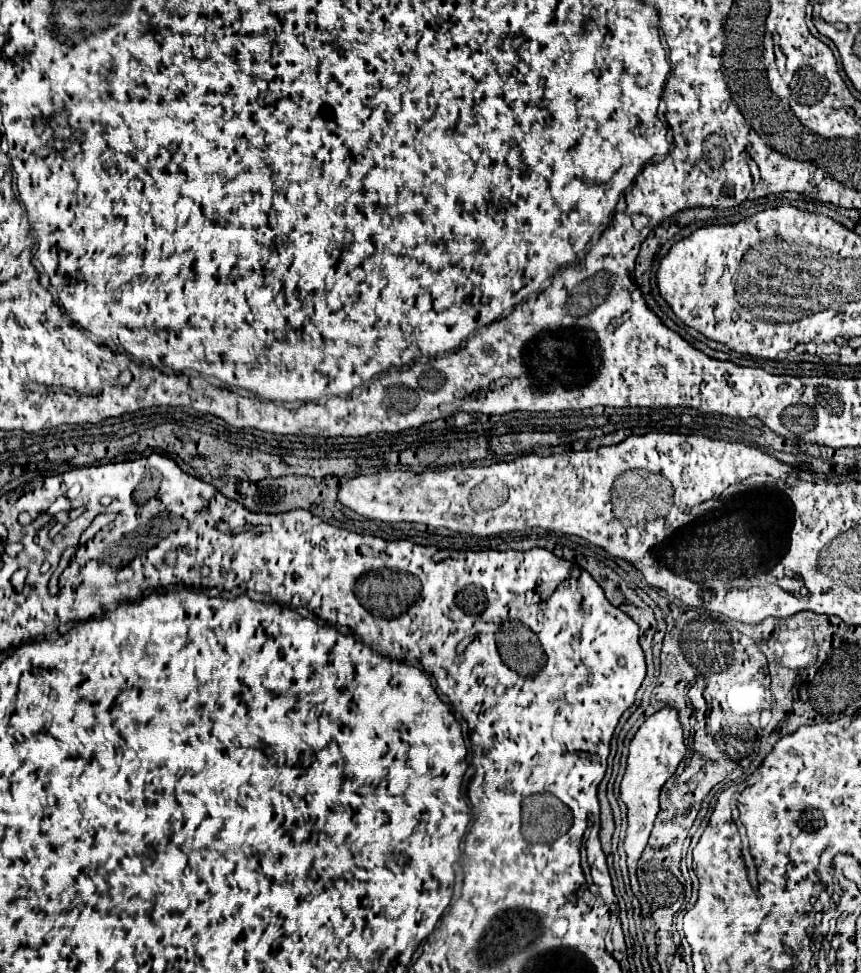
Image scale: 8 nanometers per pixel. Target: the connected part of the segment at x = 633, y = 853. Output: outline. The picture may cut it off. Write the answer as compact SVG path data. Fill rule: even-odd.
M666 707L666 709L660 709L658 713L654 713L652 717L648 717L642 723L642 727L638 729L638 733L634 735L634 739L630 743L628 767L626 767L626 773L624 773L622 783L620 783L620 799L628 807L628 831L626 831L626 839L624 839L624 851L628 855L631 889L634 891L634 895L640 899L642 911L650 911L650 905L646 903L646 899L640 893L640 887L638 887L638 881L636 881L636 863L638 863L638 859L640 859L644 847L646 847L654 819L660 811L660 807L658 807L660 789L674 775L678 763L682 761L682 757L686 753L682 727L678 723L676 715L678 713L674 709Z

